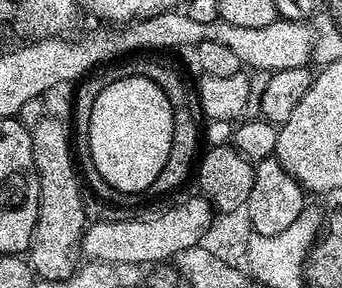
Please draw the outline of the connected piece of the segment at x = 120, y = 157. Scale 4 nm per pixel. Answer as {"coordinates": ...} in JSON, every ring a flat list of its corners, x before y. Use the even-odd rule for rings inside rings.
{"coordinates":[[128,76,105,85,91,106,87,133,96,175,107,181,117,194,152,189,173,150,174,123,171,98,155,81]]}

